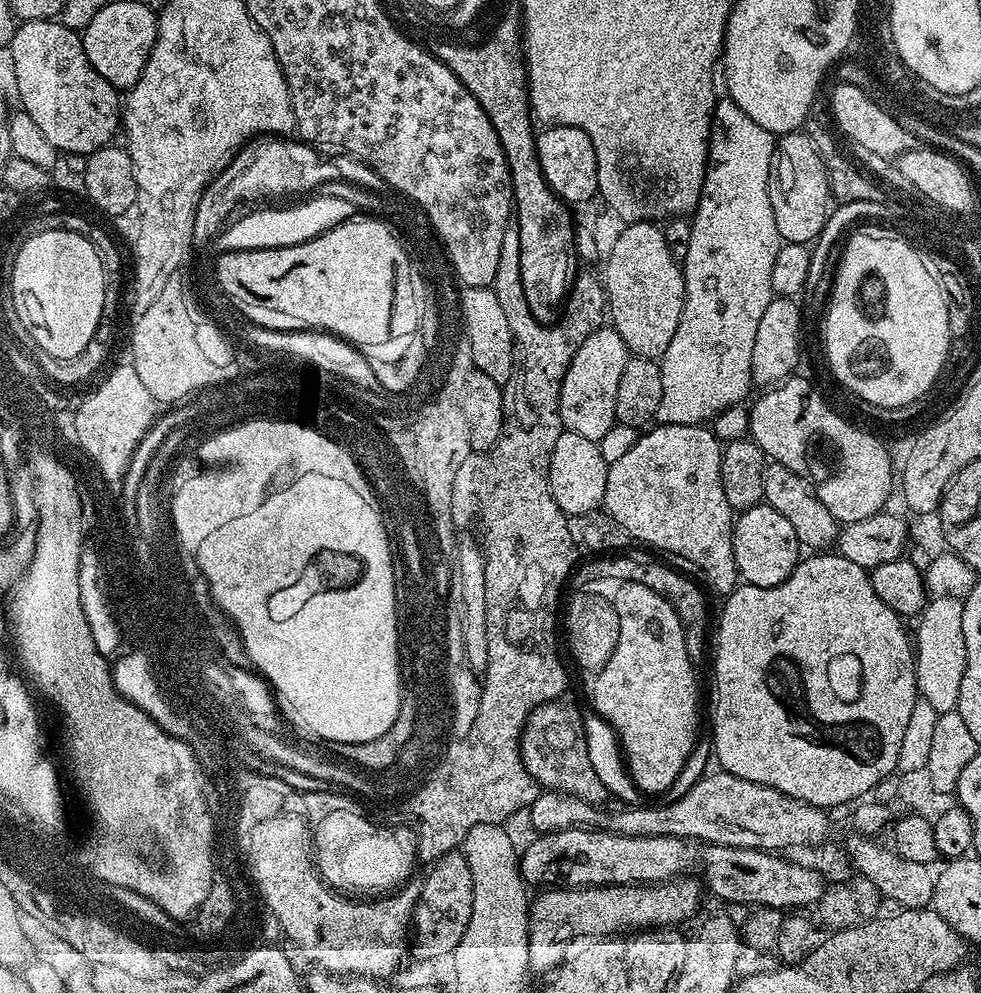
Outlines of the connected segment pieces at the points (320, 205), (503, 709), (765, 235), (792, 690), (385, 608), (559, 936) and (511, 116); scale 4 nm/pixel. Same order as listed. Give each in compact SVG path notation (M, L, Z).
M316 196L313 198L313 200L304 200L301 199L299 202L301 204L296 204L293 206L293 208L284 208L288 206L264 206L261 207L259 210L248 210L243 213L239 217L239 224L238 224L238 229L236 228L230 228L231 226L225 227L223 231L219 233L215 237L214 240L214 245L216 244L216 249L215 251L217 253L221 252L253 252L254 250L258 250L259 248L285 248L286 246L294 246L295 244L301 244L302 242L306 242L307 240L312 240L315 236L321 236L324 232L329 232L331 228L336 228L340 224L344 224L350 219L353 219L354 212L352 212L352 204L348 200L343 200L342 197L340 196Z
M516 219L508 221L506 226L506 235L502 238L502 255L498 257L498 274L494 274L494 282L490 286L493 294L498 298L498 303L502 305L502 310L506 313L506 322L510 322L510 334L514 345L514 367L512 377L508 379L507 384L503 385L504 389L504 430L500 433L498 442L486 452L472 452L458 466L458 474L454 474L454 486L452 487L452 522L453 525L468 524L477 516L480 524L484 527L484 540L482 539L482 549L485 560L485 586L486 586L486 638L489 640L489 664L486 666L482 675L482 698L480 699L480 709L478 718L470 726L470 730L465 736L453 739L440 762L433 768L424 784L409 797L412 804L412 810L418 818L418 855L421 861L426 860L428 864L433 863L437 858L446 852L455 851L462 843L474 826L480 825L503 825L503 822L510 814L525 811L537 799L540 793L540 787L533 776L526 770L525 764L521 760L520 752L520 735L524 733L524 724L528 721L528 715L540 704L548 700L557 700L565 695L564 687L568 684L568 672L564 669L564 664L560 661L560 652L556 649L556 626L558 630L558 616L556 620L556 611L558 613L562 608L562 598L560 602L560 591L564 588L564 583L568 580L568 575L573 575L574 569L578 564L578 553L574 546L574 538L570 538L570 526L568 517L554 502L552 491L548 485L548 467L550 466L550 454L554 450L554 442L558 442L562 425L560 423L560 391L562 390L562 378L566 378L566 370L582 342L596 328L601 327L606 320L606 297L604 294L604 281L599 275L592 272L581 271L575 277L574 283L570 288L570 295L562 308L562 315L556 323L539 324L530 314L530 306L526 302L526 294L522 290L522 278L520 277L520 239L518 238L518 222Z
M727 98L717 99L712 115L712 133L708 139L708 169L704 172L704 185L700 201L691 217L690 246L686 250L686 258L682 261L684 269L684 309L678 322L678 330L674 330L674 338L670 338L670 346L666 346L662 359L659 361L662 370L662 402L656 411L656 420L662 424L698 424L715 420L716 415L730 406L741 403L752 383L752 355L754 354L754 334L758 331L758 321L762 318L766 306L774 298L770 286L770 270L774 270L774 258L778 258L778 250L782 243L778 234L778 226L774 222L774 210L770 206L768 179L770 178L770 158L776 149L777 137L771 132L762 130L738 102Z
M812 554L809 558L801 559L789 576L783 580L778 586L773 588L763 588L762 586L754 586L753 584L741 583L733 592L727 593L724 609L720 612L720 629L716 632L716 701L712 704L712 744L716 747L716 760L721 769L730 774L734 774L738 778L746 778L750 782L758 782L762 786L770 786L774 790L778 790L782 794L786 794L790 798L798 798L802 802L812 804L815 808L825 810L833 810L839 804L851 805L861 799L861 796L870 791L876 784L887 779L897 771L896 763L900 760L900 751L904 748L904 739L908 736L908 727L912 724L912 715L916 712L916 704L918 705L918 693L916 691L916 653L914 651L913 641L910 639L910 632L904 629L905 621L894 610L890 610L890 606L886 606L886 602L882 602L882 598L878 598L878 594L874 594L874 586L869 569L858 566L854 562L850 562L850 558L839 554Z
M305 472L300 475L300 484L296 484L296 488L280 492L280 496L276 496L276 500L268 500L268 504L264 504L260 512L252 512L252 516L244 516L244 520L236 520L236 524L220 528L216 536L208 536L208 540L204 540L204 548L200 548L200 556L196 562L204 575L216 607L234 625L238 640L240 638L244 643L244 648L252 659L251 667L270 685L275 699L286 713L287 723L293 729L301 728L302 731L309 732L320 740L329 740L332 744L353 746L370 742L371 739L376 739L390 730L394 720L398 718L400 706L400 660L392 548L384 545L384 534L381 532L380 524L377 524L370 506L357 491L337 479Z
M677 878L651 886L552 886L541 891L544 893L531 901L528 917L529 969L547 974L557 968L566 955L564 943L575 936L599 938L657 926L680 926L700 908L701 881L688 879L692 878Z
M506 13L497 22L488 40L481 44L451 44L448 40L440 40L436 45L431 45L430 51L459 78L470 94L474 94L474 98L478 98L482 110L486 110L506 154L512 188L530 188L530 168L540 168L540 164L534 164L534 156L538 156L537 133L532 132L534 117L528 98L528 69L526 48L522 43L521 13Z

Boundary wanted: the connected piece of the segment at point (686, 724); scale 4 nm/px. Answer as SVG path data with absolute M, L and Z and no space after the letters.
M638 582L621 583L617 588L620 589L614 595L614 603L619 621L618 642L606 666L591 677L592 708L616 731L633 782L644 792L664 792L679 778L696 744L694 661L686 654L682 622L666 598Z

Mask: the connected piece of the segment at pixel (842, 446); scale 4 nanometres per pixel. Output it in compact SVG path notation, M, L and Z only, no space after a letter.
M793 374L787 380L769 387L753 404L748 414L750 439L764 451L765 457L771 458L794 474L807 478L814 485L816 497L834 514L841 525L870 518L881 511L888 500L888 491L892 488L892 460L888 457L888 448L872 432L859 428L847 415L835 412L820 397L820 392L800 374Z

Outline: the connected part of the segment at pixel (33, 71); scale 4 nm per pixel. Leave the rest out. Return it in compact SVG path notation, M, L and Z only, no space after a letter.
M26 20L17 27L10 45L12 51L12 76L16 79L16 92L20 95L19 107L46 134L47 140L61 153L80 152L91 154L105 147L112 135L117 135L122 120L122 100L112 87L86 58L81 33L55 20Z

